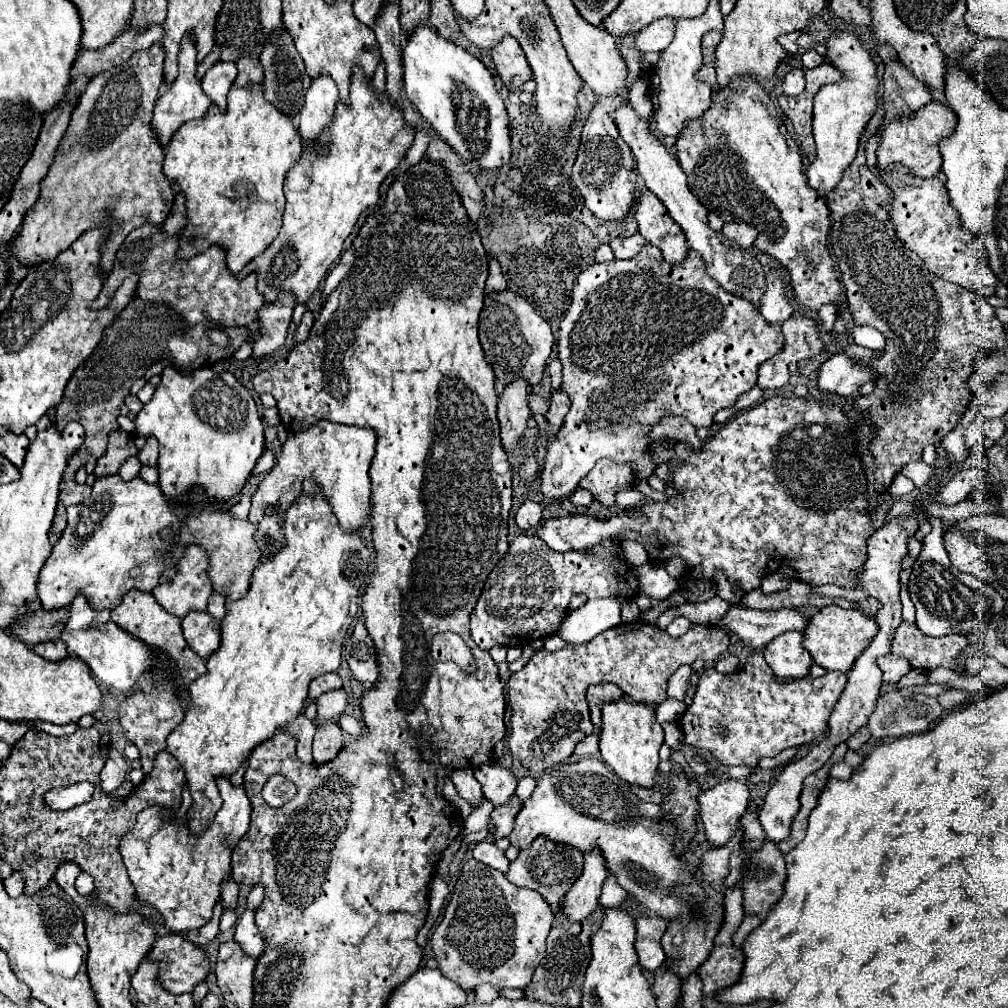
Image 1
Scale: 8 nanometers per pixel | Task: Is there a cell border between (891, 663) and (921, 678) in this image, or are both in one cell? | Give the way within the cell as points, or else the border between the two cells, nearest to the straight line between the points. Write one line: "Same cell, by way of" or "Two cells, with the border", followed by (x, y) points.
Two cells, with the border (896, 688), (900, 679), (906, 676), (908, 672), (911, 672), (913, 668)

